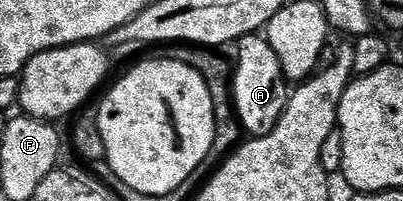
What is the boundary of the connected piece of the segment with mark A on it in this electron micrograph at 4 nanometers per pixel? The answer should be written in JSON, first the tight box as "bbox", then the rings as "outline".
{"bbox":[233,35,289,137],"outline":[[[266,35],[247,36],[238,41],[238,48],[239,57],[233,60],[233,112],[238,116],[242,131],[248,137],[264,136],[269,134],[269,130],[273,130],[273,126],[277,126],[285,110],[289,84]]]}

